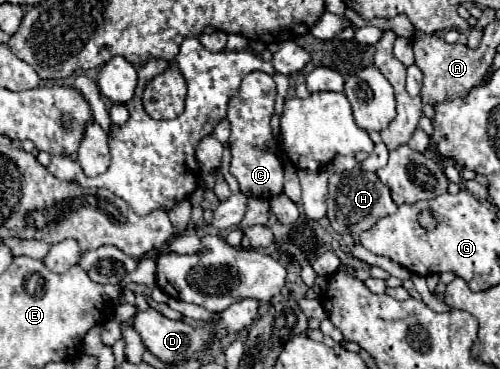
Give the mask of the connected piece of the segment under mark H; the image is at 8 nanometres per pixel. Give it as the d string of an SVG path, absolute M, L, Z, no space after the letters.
M355 166L349 172L331 174L327 206L329 206L327 208L327 218L333 226L333 230L339 232L339 234L343 234L343 232L361 234L361 232L369 230L383 216L389 216L389 214L397 212L397 204L391 200L389 188L377 178L375 172L361 170L359 166Z

